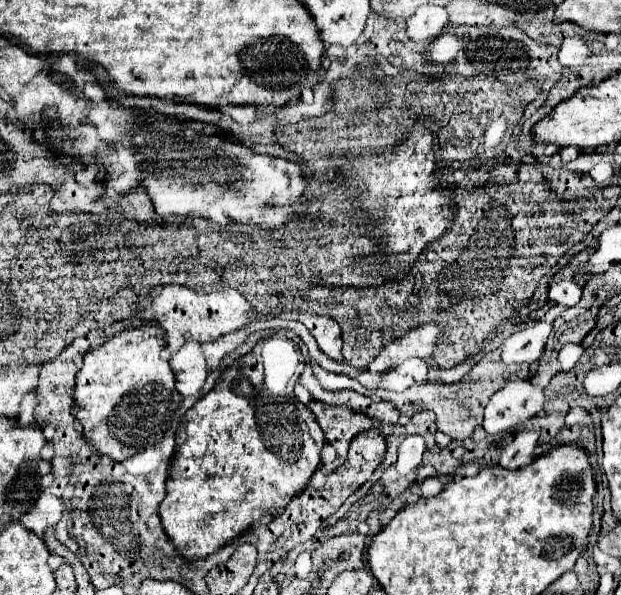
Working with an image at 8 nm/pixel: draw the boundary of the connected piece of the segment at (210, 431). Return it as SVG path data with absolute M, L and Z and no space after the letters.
M276 333L276 335L268 337L268 339L260 339L256 343L256 347L250 353L246 353L242 359L238 359L232 367L228 367L222 373L222 377L218 379L216 387L210 393L206 393L206 397L200 397L198 403L192 409L188 409L186 415L182 417L182 421L180 421L180 425L176 429L176 453L174 453L172 465L170 465L168 481L166 481L166 497L160 503L160 513L158 515L162 519L162 527L164 527L166 535L168 535L168 539L174 543L178 555L182 555L184 559L202 559L202 557L208 557L210 553L216 553L228 541L232 541L238 535L252 529L262 519L262 515L276 513L278 509L284 509L290 503L292 497L296 497L298 493L304 491L310 475L320 465L320 451L322 451L326 439L324 439L322 429L314 421L314 415L310 413L310 409L306 405L302 405L294 397L294 385L296 385L298 377L302 375L302 371L304 371L304 357L302 357L300 347L298 345L294 347L292 339L284 337L282 333Z

